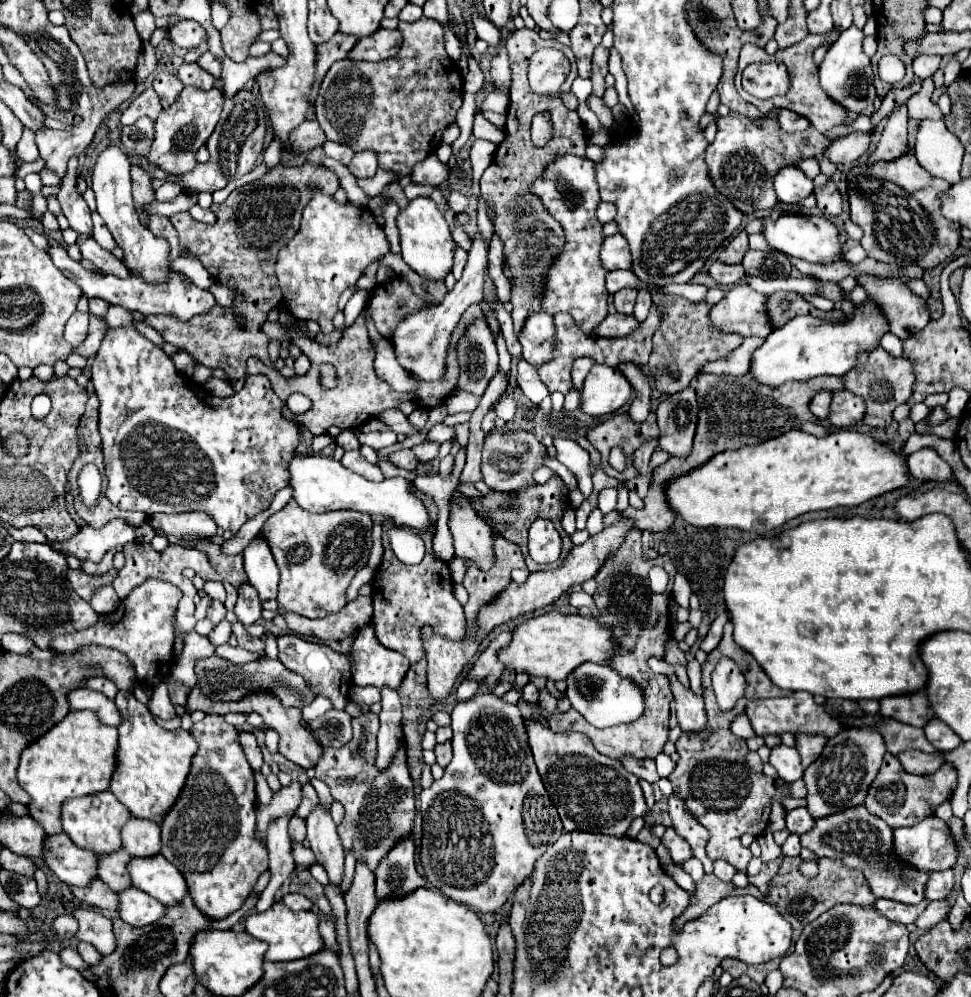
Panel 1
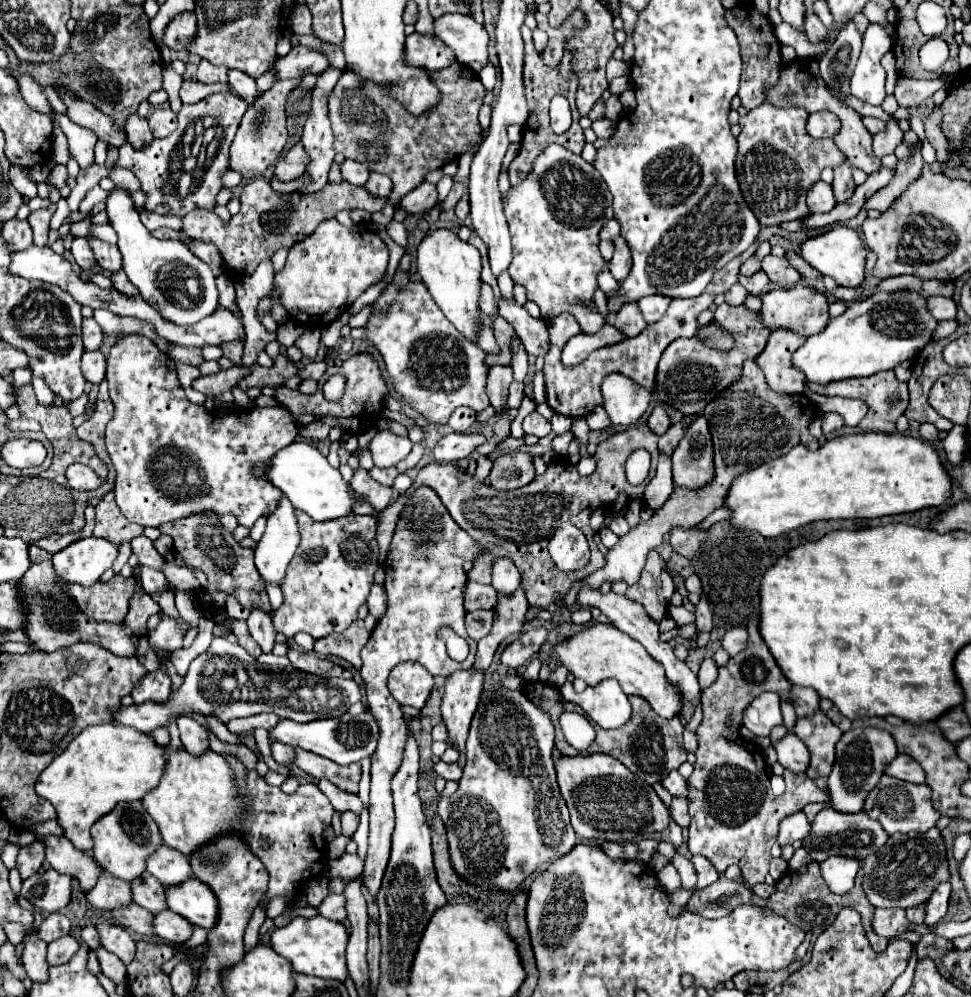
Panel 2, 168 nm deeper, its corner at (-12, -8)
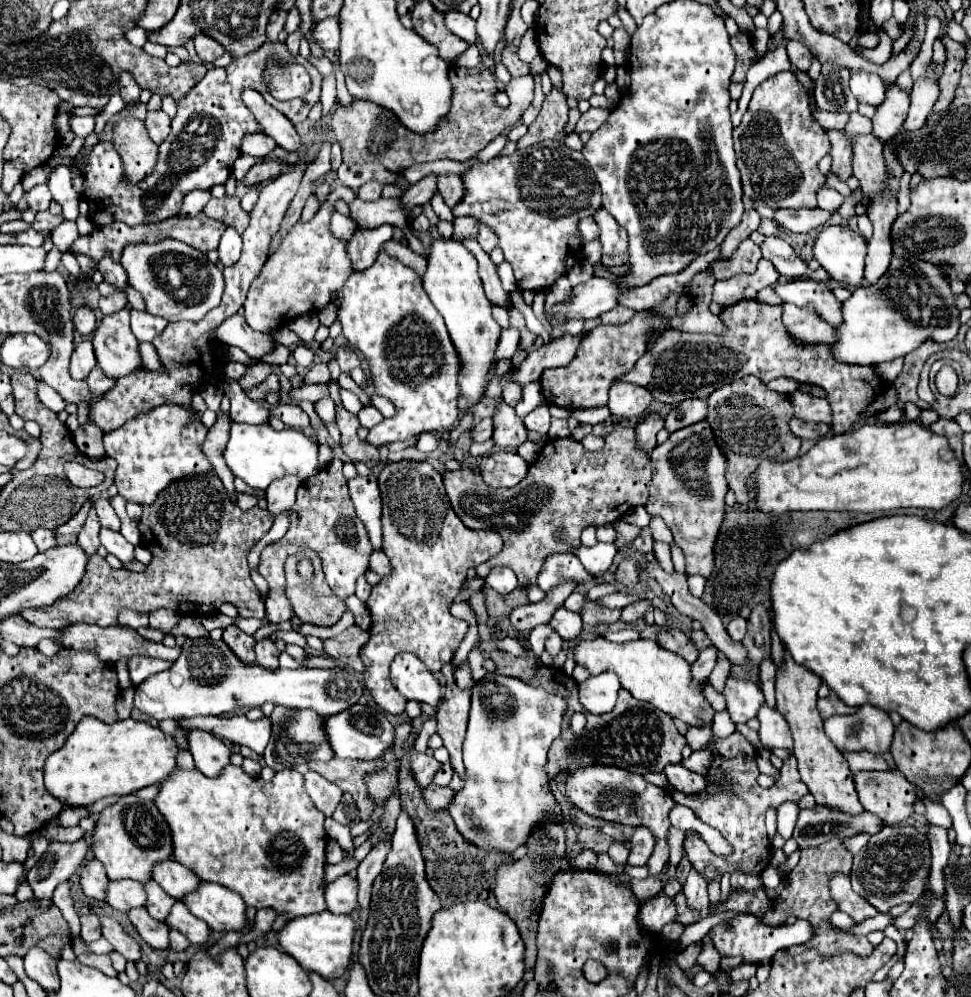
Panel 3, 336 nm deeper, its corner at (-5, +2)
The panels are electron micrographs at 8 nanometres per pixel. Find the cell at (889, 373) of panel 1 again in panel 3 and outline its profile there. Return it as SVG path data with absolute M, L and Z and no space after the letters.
M741 300L733 306L723 308L721 320L727 326L727 332L717 336L717 334L685 334L679 330L667 330L659 336L659 340L649 348L639 362L623 374L623 378L615 378L615 382L629 382L647 388L655 400L663 404L679 404L687 398L709 398L711 392L715 392L719 386L731 384L737 378L743 378L747 374L757 376L763 382L775 380L779 376L793 378L801 384L815 384L821 386L827 392L827 400L833 412L833 432L847 432L851 426L859 420L859 412L867 408L877 396L883 392L883 384L875 376L873 366L855 366L855 364L845 364L845 362L835 362L829 352L829 344L809 344L795 342L791 334L787 334L787 328L783 328L781 320L781 306L771 306L765 302L757 300Z

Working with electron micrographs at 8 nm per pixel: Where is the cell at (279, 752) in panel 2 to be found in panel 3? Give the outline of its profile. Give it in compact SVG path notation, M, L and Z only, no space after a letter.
M301 710L301 720L299 718L291 718L291 716L279 716L273 720L273 732L271 732L271 740L265 748L265 762L269 768L277 770L285 770L285 768L295 768L299 764L307 764L311 760L331 760L335 756L335 752L331 750L331 746L327 746L327 736L323 734L323 722L325 716L321 716L315 710Z

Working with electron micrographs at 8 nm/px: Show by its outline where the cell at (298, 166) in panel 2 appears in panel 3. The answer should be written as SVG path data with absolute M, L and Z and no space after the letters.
M267 160L267 162L261 162L261 164L255 164L241 180L241 184L245 186L257 186L269 178L275 178L277 174L281 174L281 166L283 162L281 160Z

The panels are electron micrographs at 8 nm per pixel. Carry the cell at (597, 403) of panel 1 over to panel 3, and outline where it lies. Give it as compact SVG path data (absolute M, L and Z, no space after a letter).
M619 382L611 386L607 406L613 416L633 418L633 416L641 416L651 402L653 402L653 396L649 394L647 388Z

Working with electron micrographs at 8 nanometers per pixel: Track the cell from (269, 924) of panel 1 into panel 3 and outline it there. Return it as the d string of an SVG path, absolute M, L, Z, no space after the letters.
M329 910L321 914L301 916L289 920L287 926L279 932L281 948L291 954L305 970L317 972L327 980L341 978L351 964L353 956L353 938L355 938L355 922L351 916L335 916Z

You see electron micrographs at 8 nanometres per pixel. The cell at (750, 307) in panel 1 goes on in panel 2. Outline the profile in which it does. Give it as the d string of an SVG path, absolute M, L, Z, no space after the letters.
M794 286L794 288L776 288L762 296L760 320L770 330L790 328L790 332L798 332L798 336L818 334L828 324L828 296L824 292L814 290L812 286Z

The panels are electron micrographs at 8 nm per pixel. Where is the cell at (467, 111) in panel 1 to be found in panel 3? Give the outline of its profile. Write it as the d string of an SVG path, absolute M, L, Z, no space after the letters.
M431 174L431 176L427 176L427 178L423 178L421 182L409 186L409 188L403 192L401 200L399 200L399 202L403 202L405 216L411 216L411 210L413 210L415 206L427 204L427 202L431 200L431 196L433 196L435 190L437 190L437 186L435 186L435 174Z

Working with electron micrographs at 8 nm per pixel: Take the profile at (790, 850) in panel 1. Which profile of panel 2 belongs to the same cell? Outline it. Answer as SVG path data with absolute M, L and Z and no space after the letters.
M800 847L799 849L795 850L793 857L788 862L788 868L789 870L795 871L802 866L807 865L810 861L810 856L806 848Z

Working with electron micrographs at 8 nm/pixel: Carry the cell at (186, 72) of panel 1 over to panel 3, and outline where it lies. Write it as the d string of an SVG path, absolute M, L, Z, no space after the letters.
M197 34L193 40L195 40L197 56L199 56L201 62L205 62L207 66L211 66L211 62L213 62L215 58L219 58L221 54L225 54L223 46L219 46L219 42L215 42L213 38L207 38L205 34Z

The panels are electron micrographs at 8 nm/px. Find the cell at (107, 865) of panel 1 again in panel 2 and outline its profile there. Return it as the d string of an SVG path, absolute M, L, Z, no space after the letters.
M144 872L138 876L138 880L132 880L132 896L138 906L150 910L152 914L166 910L166 900L164 900L164 886L150 876L150 872Z

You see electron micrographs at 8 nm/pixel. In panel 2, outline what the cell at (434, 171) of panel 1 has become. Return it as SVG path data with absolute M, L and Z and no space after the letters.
M424 180L418 188L414 188L414 192L406 194L400 200L400 206L404 206L408 210L408 214L416 214L416 212L424 212L436 206L436 198L438 198L438 190L436 184Z

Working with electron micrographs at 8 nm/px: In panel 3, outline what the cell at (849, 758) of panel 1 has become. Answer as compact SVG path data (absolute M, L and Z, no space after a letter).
M863 704L855 714L849 716L831 716L825 720L825 732L833 740L833 744L839 750L851 750L851 752L867 751L882 754L888 762L891 770L896 770L897 765L892 757L891 738L895 732L895 726L887 712L877 710L871 704Z

